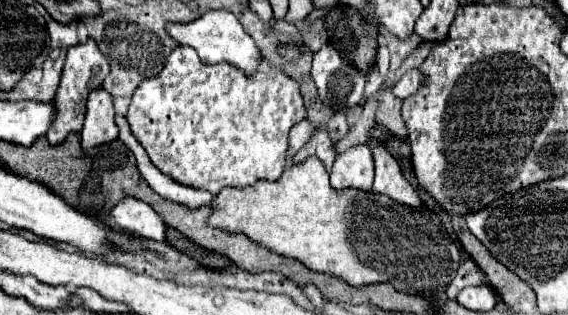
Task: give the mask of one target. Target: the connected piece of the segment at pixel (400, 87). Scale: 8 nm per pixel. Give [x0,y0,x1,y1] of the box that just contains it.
[392,69,422,99]

